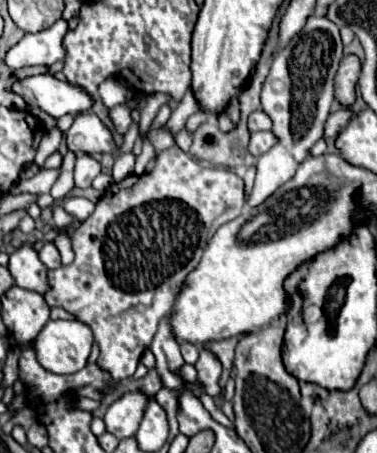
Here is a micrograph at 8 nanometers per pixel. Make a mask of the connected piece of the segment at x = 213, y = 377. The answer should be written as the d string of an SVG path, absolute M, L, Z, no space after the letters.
M201 348L195 368L197 368L199 382L203 384L207 394L211 394L213 398L219 398L219 392L221 392L221 388L219 388L219 376L221 376L219 360L209 350Z

